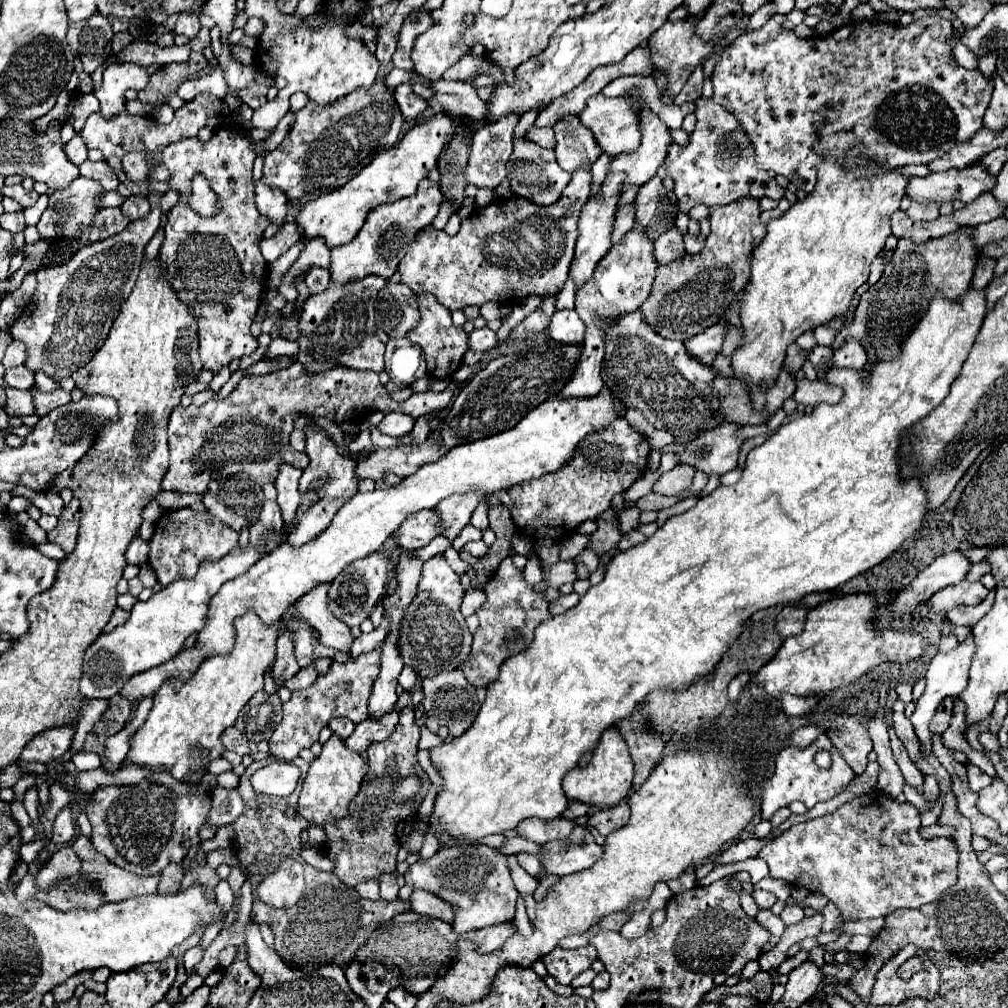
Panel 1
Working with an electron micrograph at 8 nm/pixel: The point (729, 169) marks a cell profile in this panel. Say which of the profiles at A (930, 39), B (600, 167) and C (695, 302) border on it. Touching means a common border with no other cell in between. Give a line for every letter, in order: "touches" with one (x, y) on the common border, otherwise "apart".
A: touches (744, 130)
B: apart
C: touches (736, 199)

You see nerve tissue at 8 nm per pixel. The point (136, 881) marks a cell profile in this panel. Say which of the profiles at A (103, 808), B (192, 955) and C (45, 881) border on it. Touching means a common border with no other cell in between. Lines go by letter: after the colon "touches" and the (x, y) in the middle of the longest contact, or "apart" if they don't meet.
A: touches (118, 865)
B: apart
C: touches (77, 855)

